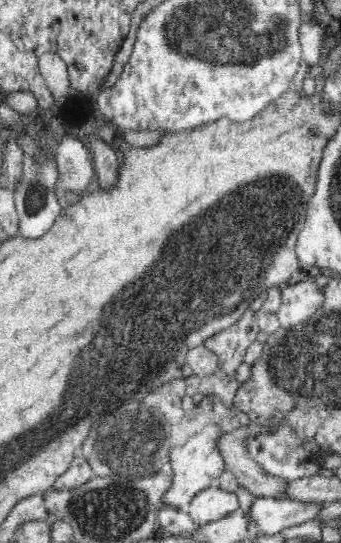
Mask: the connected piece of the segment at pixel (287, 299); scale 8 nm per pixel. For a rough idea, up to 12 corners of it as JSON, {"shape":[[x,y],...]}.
{"shape":[[321,284],[281,288],[280,328],[306,323],[324,302]]}

